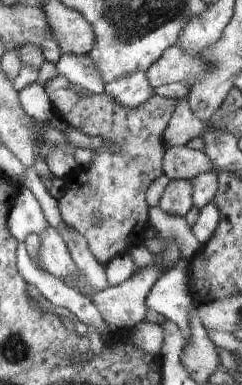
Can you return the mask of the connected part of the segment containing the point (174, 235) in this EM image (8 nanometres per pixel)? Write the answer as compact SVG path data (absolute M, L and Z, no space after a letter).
M159 206L148 208L148 222L163 240L174 241L179 247L182 259L191 259L191 250L202 249L205 242L199 241L184 217L171 215Z

